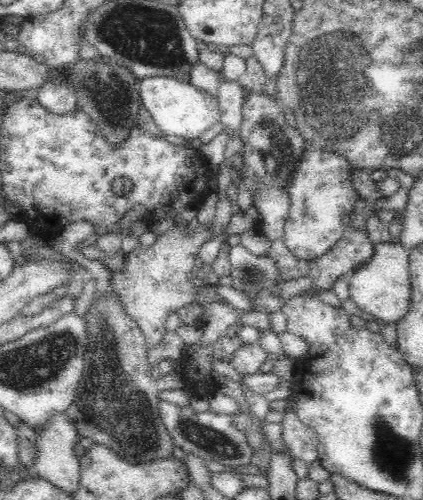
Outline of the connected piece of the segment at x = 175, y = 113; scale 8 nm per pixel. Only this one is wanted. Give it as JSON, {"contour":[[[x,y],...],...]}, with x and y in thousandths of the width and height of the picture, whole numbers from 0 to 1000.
{"contour":[[[364,152],[331,158],[331,202],[359,230],[364,244],[392,270],[461,278],[520,244],[520,202],[449,166],[416,154]]]}

